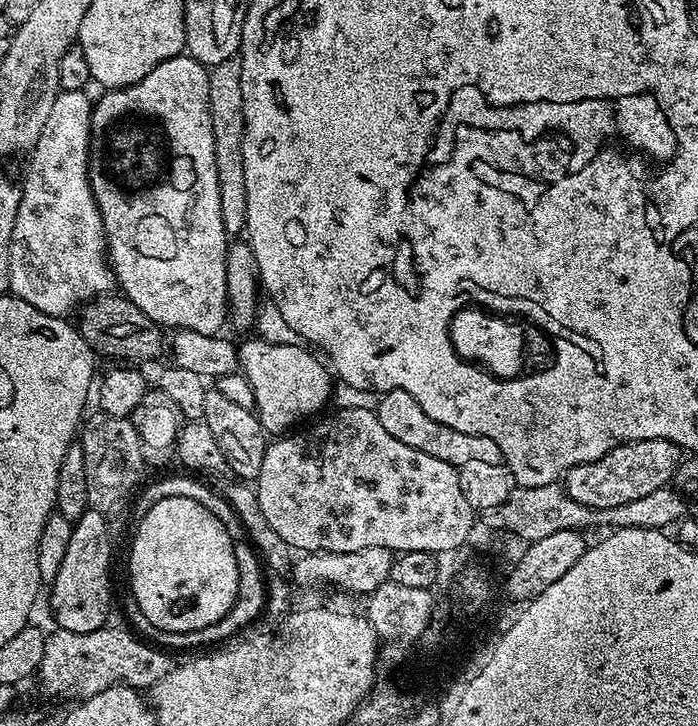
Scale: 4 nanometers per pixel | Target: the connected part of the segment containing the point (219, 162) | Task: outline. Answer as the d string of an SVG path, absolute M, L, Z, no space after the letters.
M239 55L211 65L208 74L210 126L214 130L214 166L218 170L218 199L222 205L222 226L236 238L246 229L246 166L242 158L244 107L242 106L242 62Z

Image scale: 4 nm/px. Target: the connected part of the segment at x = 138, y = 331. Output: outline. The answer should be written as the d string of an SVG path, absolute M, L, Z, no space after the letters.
M105 294L96 296L93 300L88 301L79 309L78 327L84 341L92 347L93 353L97 357L109 356L112 362L156 362L161 359L160 351L165 351L166 336L162 331L161 325L154 323L146 314L142 314L142 310L138 310L138 306L134 306L134 302L130 302L127 296L123 294Z

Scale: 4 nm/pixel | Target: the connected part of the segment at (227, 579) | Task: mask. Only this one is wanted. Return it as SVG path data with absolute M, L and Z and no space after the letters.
M162 498L146 514L139 517L136 533L131 533L132 549L128 552L128 580L132 583L135 607L154 626L171 632L193 632L214 626L234 606L238 594L238 562L234 558L236 544L230 538L226 526L206 510L198 506L194 498Z

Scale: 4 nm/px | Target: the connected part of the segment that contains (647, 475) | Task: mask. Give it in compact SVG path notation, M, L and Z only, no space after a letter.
M642 439L620 444L593 463L572 467L564 475L566 493L574 501L593 509L622 506L669 485L682 459L682 450L665 439Z

